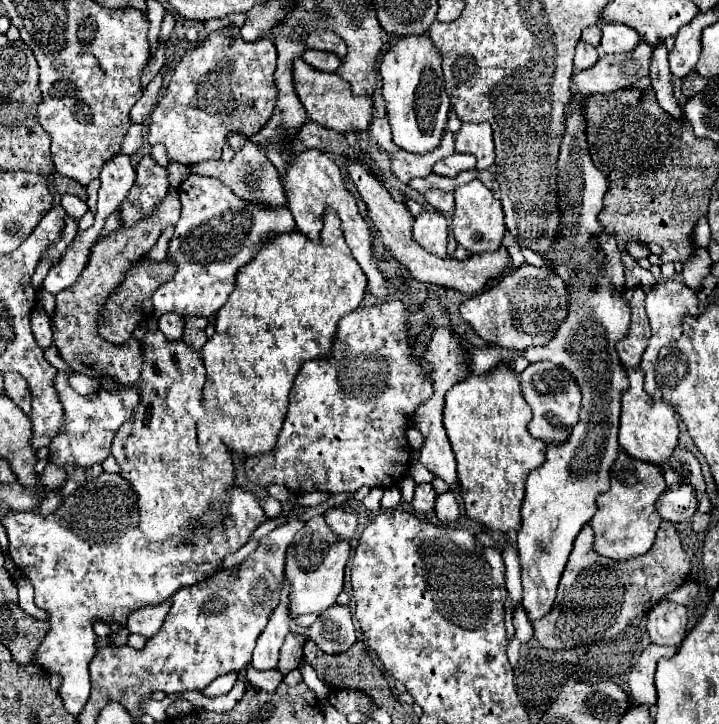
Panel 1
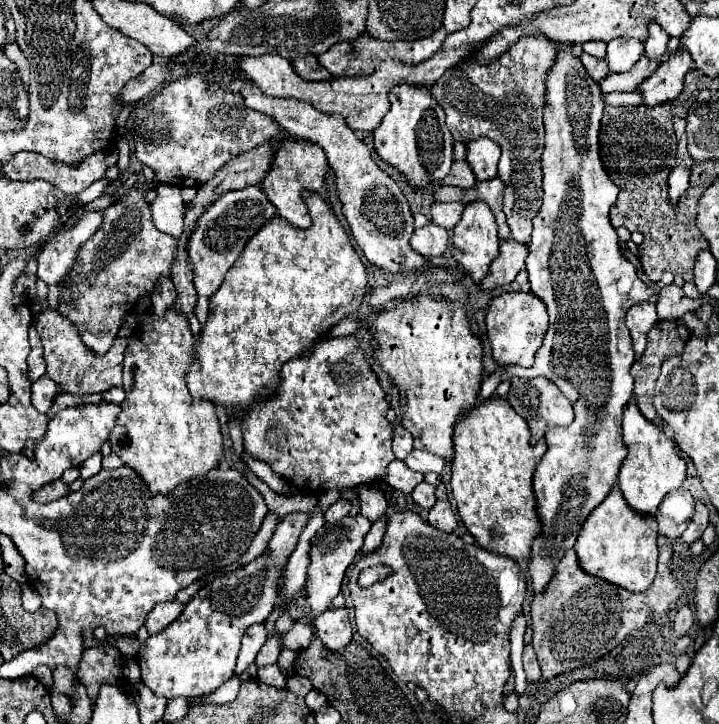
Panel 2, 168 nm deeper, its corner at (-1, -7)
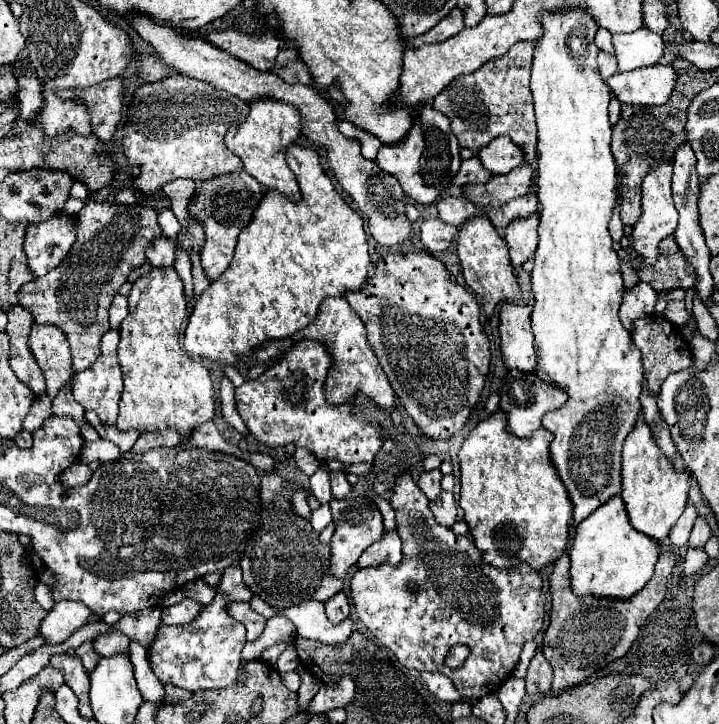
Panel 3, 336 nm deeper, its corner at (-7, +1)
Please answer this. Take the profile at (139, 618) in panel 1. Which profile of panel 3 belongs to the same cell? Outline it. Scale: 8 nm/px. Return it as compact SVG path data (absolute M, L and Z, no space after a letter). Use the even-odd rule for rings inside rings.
M183 599L181 603L175 603L171 607L165 607L161 613L161 621L165 625L183 625L189 623L197 617L197 613L201 611L201 603L191 601L191 599Z

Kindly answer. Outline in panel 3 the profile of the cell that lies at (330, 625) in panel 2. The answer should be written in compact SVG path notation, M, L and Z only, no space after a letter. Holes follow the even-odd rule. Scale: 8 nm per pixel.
M339 593L335 597L331 597L327 603L325 603L325 611L327 611L327 619L333 623L333 625L339 625L343 621L347 621L349 617L349 601L345 597L345 593Z

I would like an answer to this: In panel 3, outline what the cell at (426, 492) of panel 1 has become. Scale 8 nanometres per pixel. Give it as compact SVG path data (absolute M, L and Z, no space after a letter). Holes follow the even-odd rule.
M433 469L433 471L425 471L419 479L419 489L427 495L427 499L437 499L441 493L441 471Z

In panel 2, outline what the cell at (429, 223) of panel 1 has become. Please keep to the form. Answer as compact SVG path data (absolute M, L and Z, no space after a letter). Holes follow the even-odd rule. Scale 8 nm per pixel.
M427 223L425 227L415 229L411 235L411 247L423 257L443 255L447 245L449 245L447 229L435 225L435 223Z

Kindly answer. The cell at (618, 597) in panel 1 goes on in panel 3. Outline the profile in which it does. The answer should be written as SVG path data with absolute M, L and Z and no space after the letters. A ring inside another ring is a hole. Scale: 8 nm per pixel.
M565 551L565 555L561 555L553 563L553 571L549 575L549 591L553 601L551 601L551 623L543 637L543 655L553 667L555 695L565 691L567 687L581 683L597 669L623 657L629 651L645 619L661 605L663 595L667 593L667 581L671 577L665 575L665 569L655 567L655 575L647 583L647 587L643 587L643 591L635 593L631 599L595 599L595 595L579 599L571 591L569 565L571 565L569 551Z

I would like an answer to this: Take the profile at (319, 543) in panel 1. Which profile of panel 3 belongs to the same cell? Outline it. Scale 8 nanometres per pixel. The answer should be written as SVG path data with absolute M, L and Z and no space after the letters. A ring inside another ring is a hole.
M357 497L343 499L343 501L333 499L331 501L331 513L333 513L333 523L335 523L335 533L331 537L331 573L335 577L345 577L349 567L357 563L361 553L371 543L381 539L385 527L383 527L383 519L381 519L379 509L375 509L373 505L375 505L374 497Z

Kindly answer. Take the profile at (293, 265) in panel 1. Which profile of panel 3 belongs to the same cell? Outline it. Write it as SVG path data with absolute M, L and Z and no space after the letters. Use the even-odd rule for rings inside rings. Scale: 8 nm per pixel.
M293 145L287 151L287 163L299 181L303 199L293 203L279 191L265 191L265 197L253 213L249 227L239 235L229 269L213 281L201 297L195 299L183 337L185 353L191 359L205 357L233 367L241 361L249 363L255 351L265 343L283 341L313 323L323 299L345 297L347 291L359 291L367 283L371 259L361 215L355 213L335 191L333 183L319 165L319 155L315 149Z

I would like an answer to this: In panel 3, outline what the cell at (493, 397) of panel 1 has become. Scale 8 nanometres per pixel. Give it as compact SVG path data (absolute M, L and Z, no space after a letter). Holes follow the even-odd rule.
M497 409L469 433L457 453L461 465L459 505L465 511L465 521L469 525L475 545L483 553L485 563L497 569L509 569L517 563L527 563L539 571L541 567L559 559L559 555L563 555L567 549L571 501L549 459L551 441L553 434L546 429L535 431L531 439L511 435L511 431L507 431L507 413Z

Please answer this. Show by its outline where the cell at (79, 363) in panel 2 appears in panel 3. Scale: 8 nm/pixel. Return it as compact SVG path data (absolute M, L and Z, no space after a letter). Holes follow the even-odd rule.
M51 325L33 327L29 347L45 375L47 395L55 397L59 389L65 387L65 383L73 377L71 349L67 347L67 337Z

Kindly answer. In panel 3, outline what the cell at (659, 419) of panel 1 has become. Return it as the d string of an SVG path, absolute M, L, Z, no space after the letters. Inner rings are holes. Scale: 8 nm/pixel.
M635 423L631 435L625 439L621 477L623 477L621 497L625 501L631 525L649 537L663 541L685 509L691 475L687 475L687 471L677 471L671 459L667 459L667 455L659 451L653 431L651 427L647 427L647 423Z

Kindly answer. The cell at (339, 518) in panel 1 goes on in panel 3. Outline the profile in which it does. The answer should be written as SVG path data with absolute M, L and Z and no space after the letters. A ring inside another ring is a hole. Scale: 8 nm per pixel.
M331 471L331 493L335 499L345 499L347 493L351 491L351 485L349 481L345 479L345 473L343 471Z

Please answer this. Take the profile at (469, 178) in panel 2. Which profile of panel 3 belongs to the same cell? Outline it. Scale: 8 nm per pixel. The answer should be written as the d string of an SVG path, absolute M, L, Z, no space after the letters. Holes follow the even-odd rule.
M477 157L465 159L461 163L459 173L455 179L451 179L451 185L471 185L471 183L487 183L491 179L491 173L481 165Z

